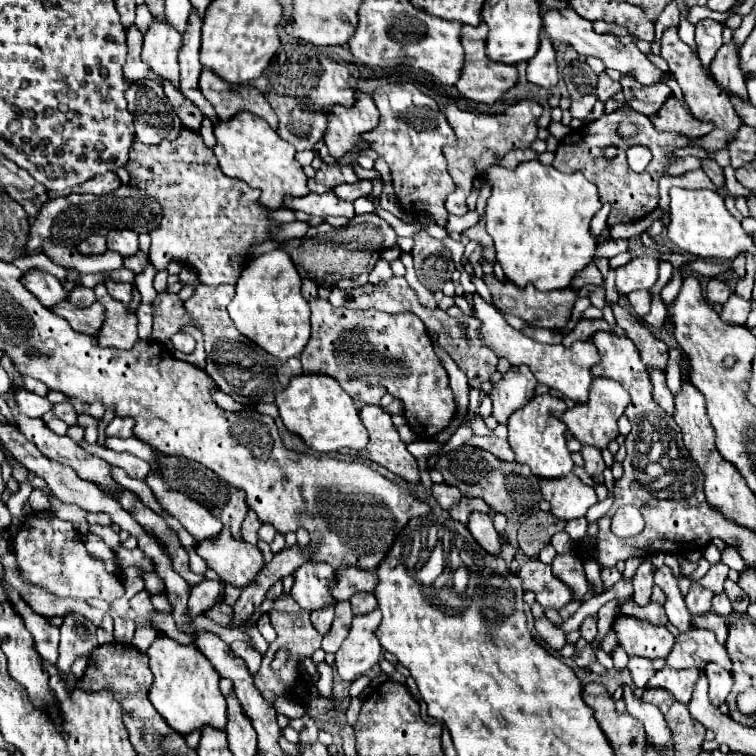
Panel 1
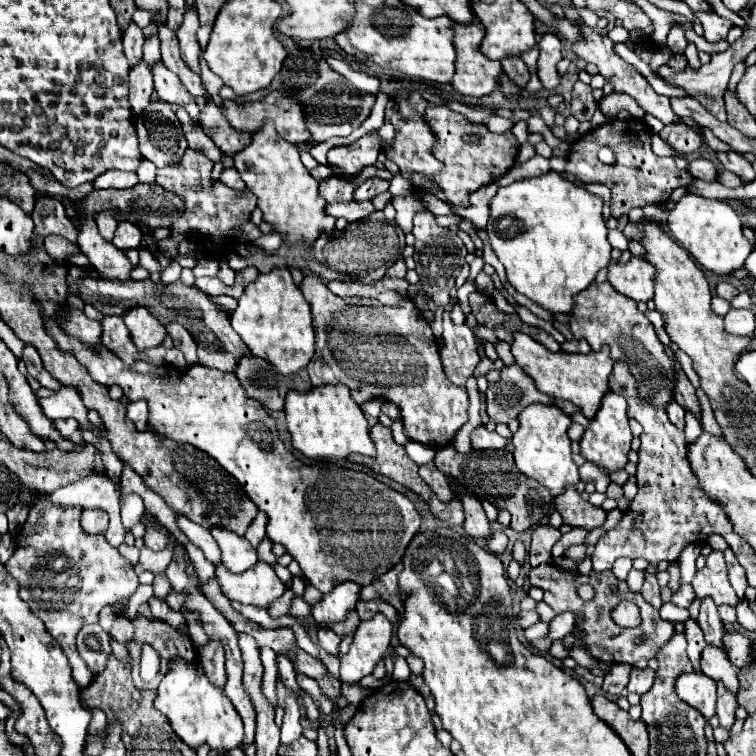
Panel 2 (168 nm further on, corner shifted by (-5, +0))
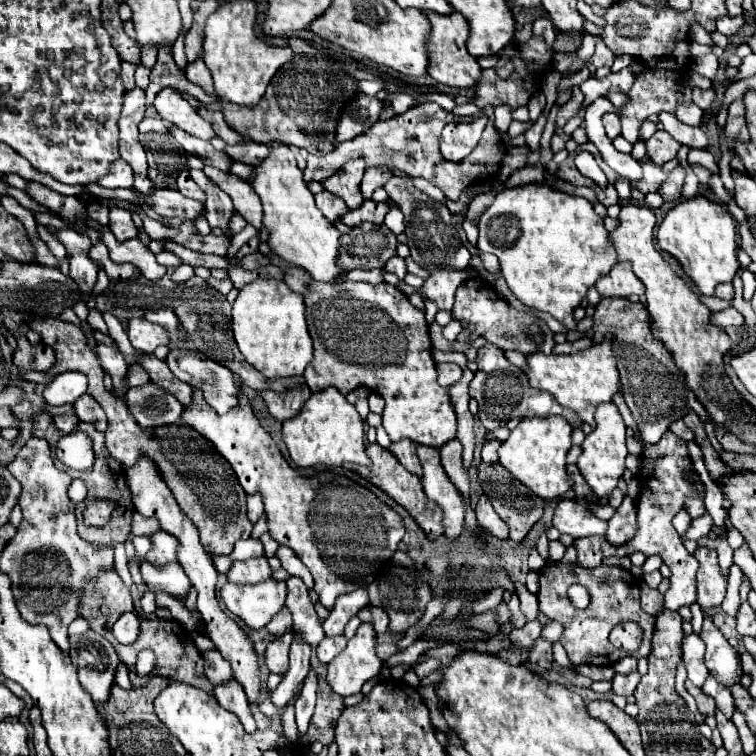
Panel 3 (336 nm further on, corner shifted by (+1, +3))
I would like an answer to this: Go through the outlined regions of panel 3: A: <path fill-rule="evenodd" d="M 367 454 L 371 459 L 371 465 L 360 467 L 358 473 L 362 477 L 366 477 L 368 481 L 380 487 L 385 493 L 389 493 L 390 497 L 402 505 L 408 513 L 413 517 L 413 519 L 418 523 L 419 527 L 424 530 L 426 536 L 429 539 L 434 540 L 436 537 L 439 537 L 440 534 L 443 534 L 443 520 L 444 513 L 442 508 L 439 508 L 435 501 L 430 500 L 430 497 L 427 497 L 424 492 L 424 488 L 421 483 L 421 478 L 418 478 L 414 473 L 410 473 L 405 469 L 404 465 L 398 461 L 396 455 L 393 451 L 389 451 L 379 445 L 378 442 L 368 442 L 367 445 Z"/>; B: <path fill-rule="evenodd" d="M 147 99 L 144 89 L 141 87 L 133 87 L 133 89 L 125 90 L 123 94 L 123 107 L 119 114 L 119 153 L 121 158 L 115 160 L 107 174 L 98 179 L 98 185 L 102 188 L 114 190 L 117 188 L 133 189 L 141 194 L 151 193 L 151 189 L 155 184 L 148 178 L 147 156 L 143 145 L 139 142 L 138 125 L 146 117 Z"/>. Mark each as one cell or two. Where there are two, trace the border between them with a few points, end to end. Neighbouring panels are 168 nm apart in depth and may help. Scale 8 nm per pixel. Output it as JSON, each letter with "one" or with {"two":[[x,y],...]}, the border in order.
{"A":"one","B":{"two":[[120,158],[130,168],[133,176],[133,188]]}}

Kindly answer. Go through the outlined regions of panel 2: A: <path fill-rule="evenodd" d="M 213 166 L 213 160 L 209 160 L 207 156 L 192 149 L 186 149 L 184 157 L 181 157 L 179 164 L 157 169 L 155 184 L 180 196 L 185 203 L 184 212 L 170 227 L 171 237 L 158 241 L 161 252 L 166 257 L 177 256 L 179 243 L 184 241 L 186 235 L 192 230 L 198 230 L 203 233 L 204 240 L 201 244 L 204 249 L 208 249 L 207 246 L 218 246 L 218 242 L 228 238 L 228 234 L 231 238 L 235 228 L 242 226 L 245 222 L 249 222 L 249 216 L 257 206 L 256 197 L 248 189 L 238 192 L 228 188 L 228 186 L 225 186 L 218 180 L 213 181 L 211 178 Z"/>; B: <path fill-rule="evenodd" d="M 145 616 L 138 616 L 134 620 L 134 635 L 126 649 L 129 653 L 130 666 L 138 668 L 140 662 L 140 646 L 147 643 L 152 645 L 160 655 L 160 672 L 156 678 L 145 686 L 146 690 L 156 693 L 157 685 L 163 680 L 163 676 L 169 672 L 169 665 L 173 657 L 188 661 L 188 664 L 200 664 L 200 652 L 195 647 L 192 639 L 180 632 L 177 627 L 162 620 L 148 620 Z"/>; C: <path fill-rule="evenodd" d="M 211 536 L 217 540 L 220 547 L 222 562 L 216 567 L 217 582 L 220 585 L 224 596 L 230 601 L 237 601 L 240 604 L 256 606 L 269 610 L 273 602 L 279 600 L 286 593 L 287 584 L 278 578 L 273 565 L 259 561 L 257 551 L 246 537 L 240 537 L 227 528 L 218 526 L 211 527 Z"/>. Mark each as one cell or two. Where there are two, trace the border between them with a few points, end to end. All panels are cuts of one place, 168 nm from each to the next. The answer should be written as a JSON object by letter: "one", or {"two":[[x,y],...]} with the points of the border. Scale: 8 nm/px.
{"A":"one","B":"one","C":{"two":[[258,561],[246,571],[240,573],[230,571],[221,563]]}}

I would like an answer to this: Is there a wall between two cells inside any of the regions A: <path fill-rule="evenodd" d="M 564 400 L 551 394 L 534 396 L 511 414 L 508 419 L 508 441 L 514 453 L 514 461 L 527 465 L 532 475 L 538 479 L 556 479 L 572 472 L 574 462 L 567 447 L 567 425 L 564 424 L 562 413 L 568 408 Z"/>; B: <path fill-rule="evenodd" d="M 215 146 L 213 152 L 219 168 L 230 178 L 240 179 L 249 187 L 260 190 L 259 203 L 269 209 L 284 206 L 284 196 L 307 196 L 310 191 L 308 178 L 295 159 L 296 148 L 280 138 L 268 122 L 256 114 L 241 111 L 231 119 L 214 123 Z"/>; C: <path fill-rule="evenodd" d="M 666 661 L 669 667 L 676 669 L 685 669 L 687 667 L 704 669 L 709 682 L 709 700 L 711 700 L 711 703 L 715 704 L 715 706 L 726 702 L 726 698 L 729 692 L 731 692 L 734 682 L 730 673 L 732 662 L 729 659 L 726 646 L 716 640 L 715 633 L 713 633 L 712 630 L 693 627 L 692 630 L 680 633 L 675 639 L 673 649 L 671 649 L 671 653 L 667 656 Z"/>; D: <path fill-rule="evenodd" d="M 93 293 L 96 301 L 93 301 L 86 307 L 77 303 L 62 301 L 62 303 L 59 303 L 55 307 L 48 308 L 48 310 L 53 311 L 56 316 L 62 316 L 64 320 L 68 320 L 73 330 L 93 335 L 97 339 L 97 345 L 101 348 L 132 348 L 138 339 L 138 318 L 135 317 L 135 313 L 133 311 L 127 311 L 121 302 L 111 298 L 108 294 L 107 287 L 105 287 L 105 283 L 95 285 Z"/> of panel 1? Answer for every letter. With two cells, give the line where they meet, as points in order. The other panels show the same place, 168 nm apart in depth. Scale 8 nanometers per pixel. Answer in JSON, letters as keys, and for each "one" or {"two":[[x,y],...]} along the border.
{"A":"one","B":"one","C":{"two":[[704,668],[708,662],[716,662],[729,671]]},"D":{"two":[[96,301],[102,306],[103,319],[94,336]]}}

